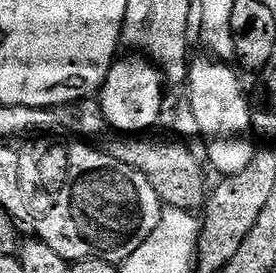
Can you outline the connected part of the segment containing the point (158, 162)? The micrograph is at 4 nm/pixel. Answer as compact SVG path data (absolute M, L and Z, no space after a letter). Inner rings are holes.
M126 135L121 139L114 139L118 141L101 142L100 148L112 159L120 163L128 163L128 167L140 171L140 175L144 175L148 183L152 183L163 206L172 209L201 210L208 198L206 173L202 170L201 163L194 158L193 151L186 146L189 144L178 139L165 141L162 137L150 136L154 135Z

